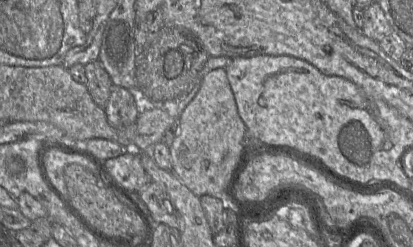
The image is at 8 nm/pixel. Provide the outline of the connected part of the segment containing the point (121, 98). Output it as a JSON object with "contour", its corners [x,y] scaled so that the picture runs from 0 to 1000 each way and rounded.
{"contour":[[[271,344],[266,393],[249,441],[264,506],[278,522],[300,522],[334,474],[322,381],[310,360],[281,344]]]}

